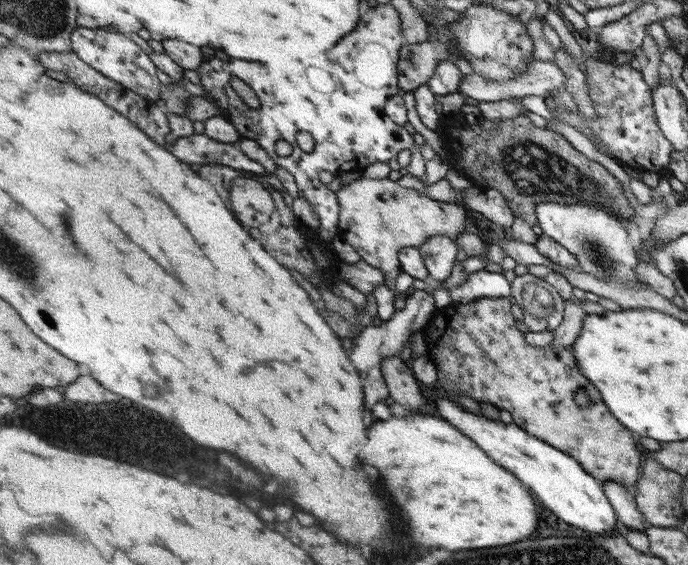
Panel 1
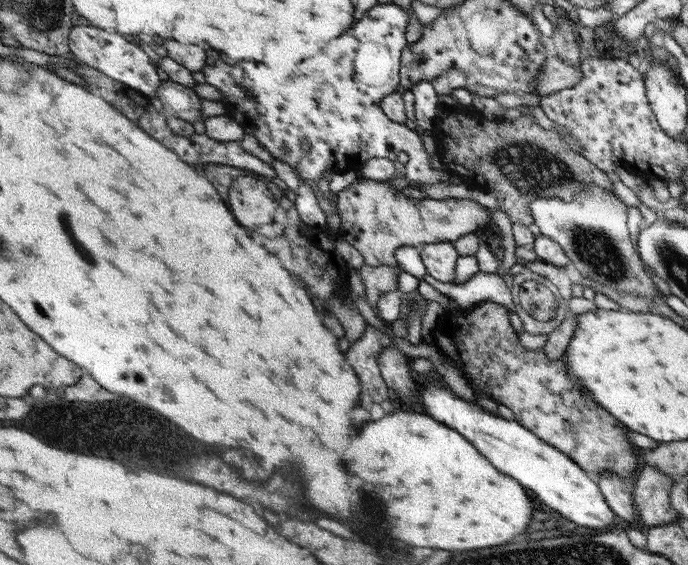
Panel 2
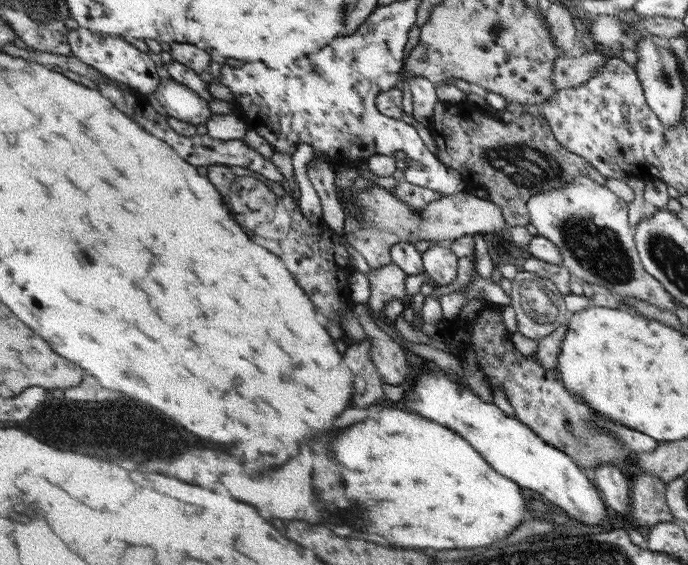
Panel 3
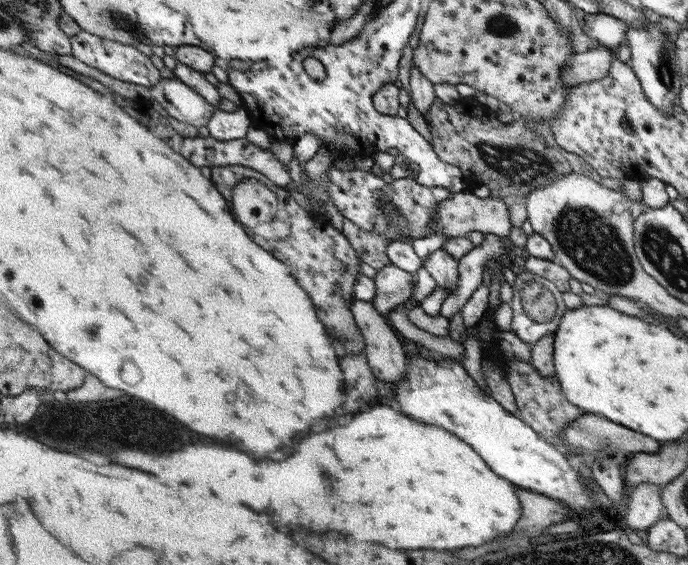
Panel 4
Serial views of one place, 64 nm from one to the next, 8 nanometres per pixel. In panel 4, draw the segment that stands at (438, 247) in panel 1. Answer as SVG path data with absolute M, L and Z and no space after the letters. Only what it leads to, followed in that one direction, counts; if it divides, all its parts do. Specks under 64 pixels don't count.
M447 248L435 250L425 256L425 268L437 280L437 286L449 286L453 290L457 288L461 276L461 260L457 260Z

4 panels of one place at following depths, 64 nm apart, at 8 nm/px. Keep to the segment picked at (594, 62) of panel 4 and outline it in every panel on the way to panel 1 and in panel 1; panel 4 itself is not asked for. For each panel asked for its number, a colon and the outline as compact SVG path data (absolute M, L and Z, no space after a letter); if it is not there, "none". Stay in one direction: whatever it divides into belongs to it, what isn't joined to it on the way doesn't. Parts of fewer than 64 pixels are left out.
1: M529 62L525 72L519 72L519 76L513 76L509 80L493 80L489 76L483 76L479 72L469 74L469 76L461 76L457 92L463 96L469 96L477 102L501 102L501 100L509 100L509 98L525 98L525 96L547 96L549 90L559 88L563 90L565 84L565 76L563 72L557 68L557 64L549 64L549 62Z
2: M547 56L547 60L541 64L539 72L535 74L533 80L533 94L537 94L539 98L543 96L551 96L555 92L573 88L579 80L581 80L581 68L579 68L579 60L577 60L577 68L573 68L575 62L563 62L561 58L555 56Z
3: M589 48L577 58L575 56L567 58L563 54L557 54L557 58L553 60L553 74L551 74L553 88L559 92L563 88L581 86L583 82L587 82L591 72L595 72L595 68L603 64L603 60L605 58L601 58L601 54L595 54Z

